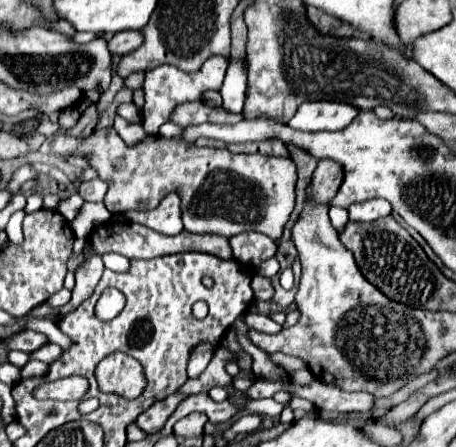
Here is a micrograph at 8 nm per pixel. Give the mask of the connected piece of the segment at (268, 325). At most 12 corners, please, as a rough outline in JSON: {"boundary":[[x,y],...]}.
{"boundary":[[247,312],[244,321],[250,328],[268,334],[282,330],[268,316]]}

